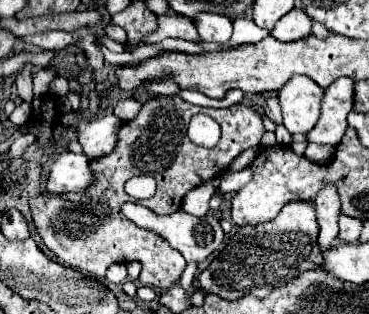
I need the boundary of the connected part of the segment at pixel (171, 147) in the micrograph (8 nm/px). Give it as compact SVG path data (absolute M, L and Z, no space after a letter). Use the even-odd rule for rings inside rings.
M177 96L155 98L141 106L139 114L133 120L127 120L119 128L119 140L111 154L91 160L91 170L95 174L95 182L79 192L63 192L51 194L43 192L29 200L33 224L43 240L43 244L59 258L59 262L69 268L85 274L87 278L103 280L105 270L117 262L133 262L137 260L143 270L139 282L143 286L167 290L171 288L183 268L183 256L177 250L171 250L163 238L155 232L143 230L135 226L129 218L123 216L121 206L125 202L143 204L151 208L155 214L171 214L181 208L181 198L199 182L209 180L213 176L221 176L227 166L249 146L259 146L263 138L263 122L261 114L245 104L235 104L229 108L201 108L193 106ZM193 114L207 114L221 126L221 140L213 148L199 148L187 138L187 122ZM147 174L157 180L157 192L149 200L135 200L125 194L123 184L131 176Z

